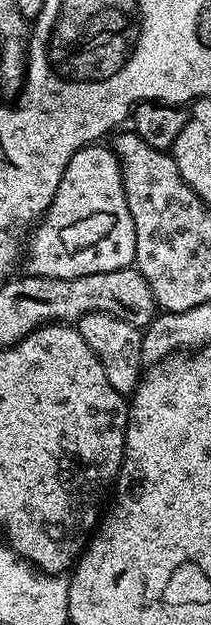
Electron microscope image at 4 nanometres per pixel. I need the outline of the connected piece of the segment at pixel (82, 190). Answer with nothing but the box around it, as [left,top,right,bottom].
[25,145,136,279]

